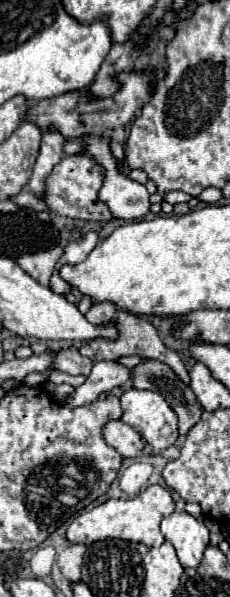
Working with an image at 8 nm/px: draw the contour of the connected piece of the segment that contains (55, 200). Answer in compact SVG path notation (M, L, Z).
M87 153L69 155L63 157L51 171L51 175L45 181L45 203L51 209L51 213L71 217L71 219L85 219L85 221L99 221L105 223L113 215L109 207L99 199L99 189L103 187L105 169Z

